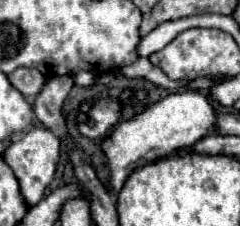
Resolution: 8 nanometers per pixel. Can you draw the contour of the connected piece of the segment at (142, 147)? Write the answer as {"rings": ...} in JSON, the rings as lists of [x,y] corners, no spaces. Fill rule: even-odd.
{"rings":[[[193,90],[169,94],[167,98],[145,108],[141,114],[133,116],[131,120],[121,122],[103,142],[103,152],[107,156],[107,166],[111,170],[113,194],[117,194],[123,188],[127,176],[133,170],[149,162],[155,162],[163,156],[169,156],[179,148],[189,148],[203,136],[211,134],[213,130],[215,130],[215,110],[211,108],[205,94]]]}

